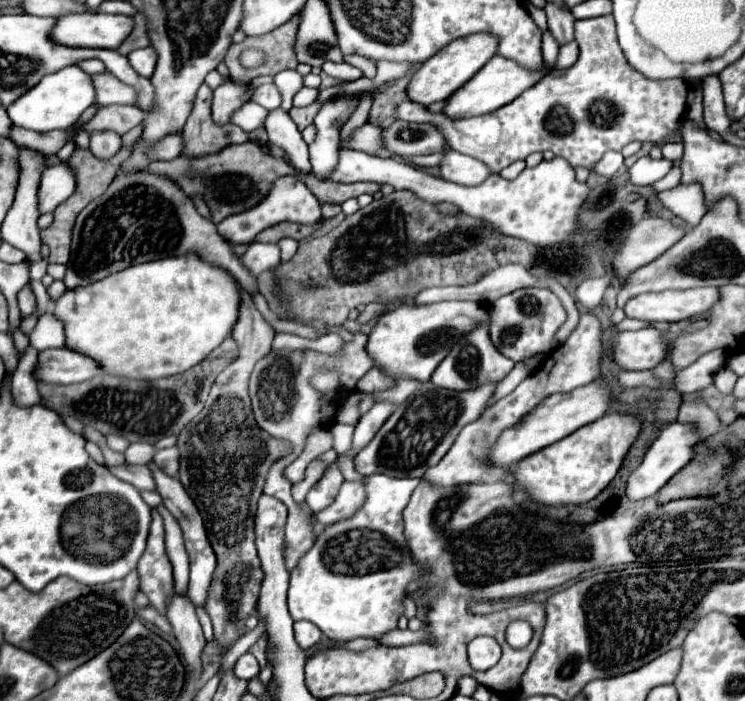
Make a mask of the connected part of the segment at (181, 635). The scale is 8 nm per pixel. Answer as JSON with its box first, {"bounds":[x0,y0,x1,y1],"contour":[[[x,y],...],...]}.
{"bounds":[166,591,206,671],"contour":[[[174,591],[170,597],[170,603],[166,605],[166,617],[174,627],[174,637],[180,643],[182,661],[190,665],[190,669],[200,671],[202,663],[202,649],[206,645],[206,639],[202,635],[202,627],[198,623],[196,605],[190,603],[188,595],[180,595]]]}

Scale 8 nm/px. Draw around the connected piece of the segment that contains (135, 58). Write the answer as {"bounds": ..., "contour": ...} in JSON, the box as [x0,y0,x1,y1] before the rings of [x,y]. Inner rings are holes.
{"bounds":[128,47,158,77],"contour":[[[146,47],[146,49],[136,49],[128,55],[128,61],[130,65],[144,77],[152,77],[154,73],[154,67],[156,67],[156,61],[158,61],[158,55],[154,51],[154,47]]]}

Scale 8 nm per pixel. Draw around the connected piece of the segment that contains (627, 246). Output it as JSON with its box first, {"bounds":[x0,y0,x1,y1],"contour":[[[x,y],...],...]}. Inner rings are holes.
{"bounds":[614,215,684,277],"contour":[[[646,215],[640,223],[634,223],[624,239],[624,247],[614,257],[616,275],[624,277],[638,267],[654,261],[658,255],[668,251],[684,231],[670,221],[654,215]]]}

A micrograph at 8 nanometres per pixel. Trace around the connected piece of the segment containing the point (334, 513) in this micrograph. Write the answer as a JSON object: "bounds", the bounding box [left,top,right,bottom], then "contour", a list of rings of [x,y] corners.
{"bounds":[316,481,366,525],"contour":[[[344,481],[336,501],[328,509],[320,511],[316,515],[316,521],[320,521],[322,525],[334,525],[338,519],[354,515],[354,511],[358,511],[358,507],[362,507],[364,499],[366,499],[366,489],[362,487],[362,483]]]}

